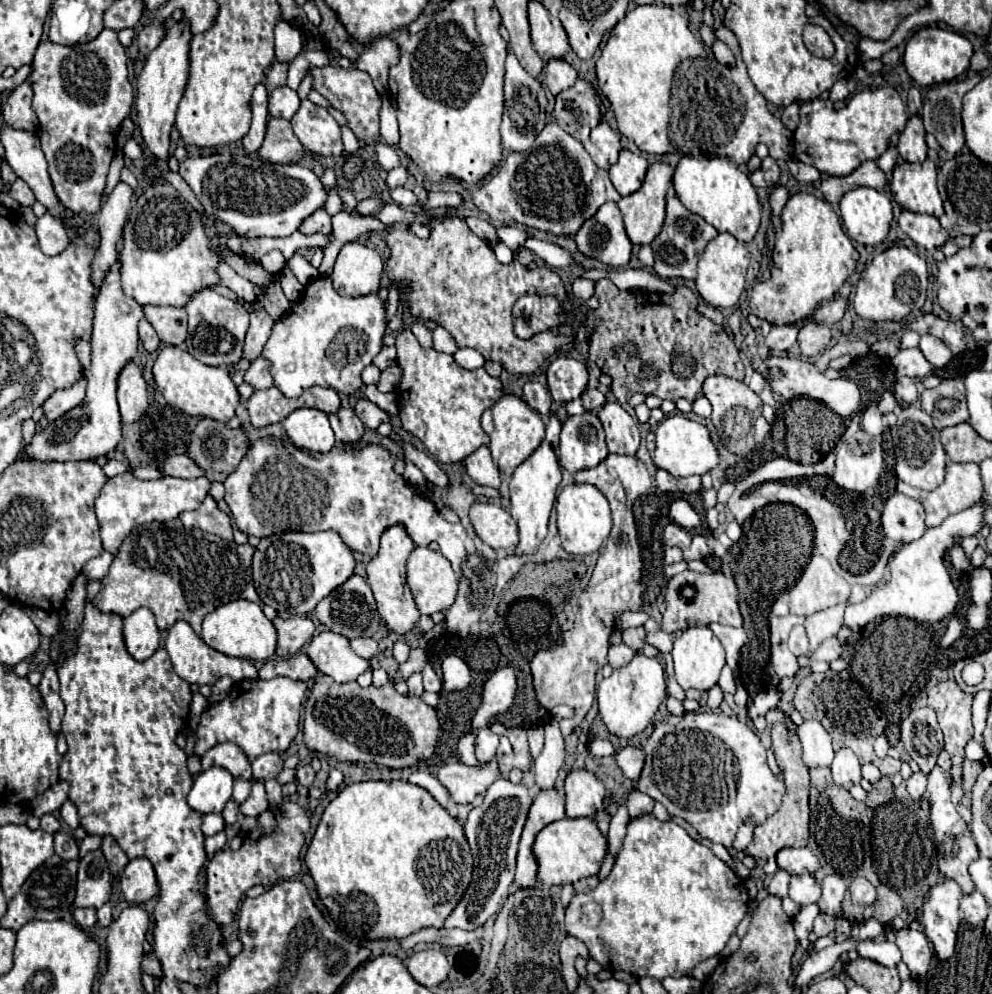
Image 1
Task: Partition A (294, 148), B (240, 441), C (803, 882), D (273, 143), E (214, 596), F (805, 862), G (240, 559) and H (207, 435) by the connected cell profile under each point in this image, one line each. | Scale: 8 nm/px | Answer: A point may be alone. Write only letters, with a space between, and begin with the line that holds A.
A D
B H
C
E G
F

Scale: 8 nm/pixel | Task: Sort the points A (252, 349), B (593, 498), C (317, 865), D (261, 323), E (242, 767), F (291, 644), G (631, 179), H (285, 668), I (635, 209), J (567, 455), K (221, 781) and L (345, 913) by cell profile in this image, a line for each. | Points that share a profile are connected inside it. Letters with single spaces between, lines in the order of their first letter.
A D
B
C L
E
F
G
H
I
J
K

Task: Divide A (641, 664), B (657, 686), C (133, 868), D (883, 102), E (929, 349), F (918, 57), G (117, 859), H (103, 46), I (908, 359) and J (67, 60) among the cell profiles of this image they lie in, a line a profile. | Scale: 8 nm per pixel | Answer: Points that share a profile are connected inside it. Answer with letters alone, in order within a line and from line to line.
A B
C
D
E
F
G
H J
I

